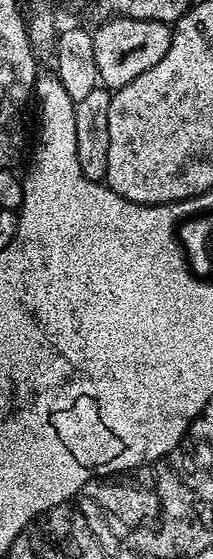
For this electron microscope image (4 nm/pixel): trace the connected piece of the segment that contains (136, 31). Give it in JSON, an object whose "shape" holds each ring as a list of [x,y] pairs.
{"shape":[[[108,18],[96,29],[92,31],[95,68],[100,85],[110,92],[131,84],[131,80],[135,80],[135,76],[143,76],[147,68],[155,68],[155,64],[167,56],[167,48],[171,48],[173,39],[170,23],[155,20]]]}

